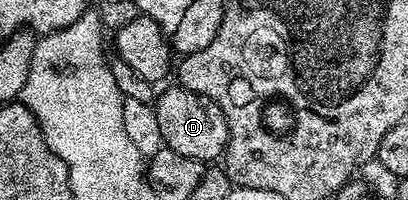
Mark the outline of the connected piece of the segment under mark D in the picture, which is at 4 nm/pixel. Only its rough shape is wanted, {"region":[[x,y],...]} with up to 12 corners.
{"region":[[172,85],[153,104],[163,146],[207,165],[227,149],[212,99]]}

